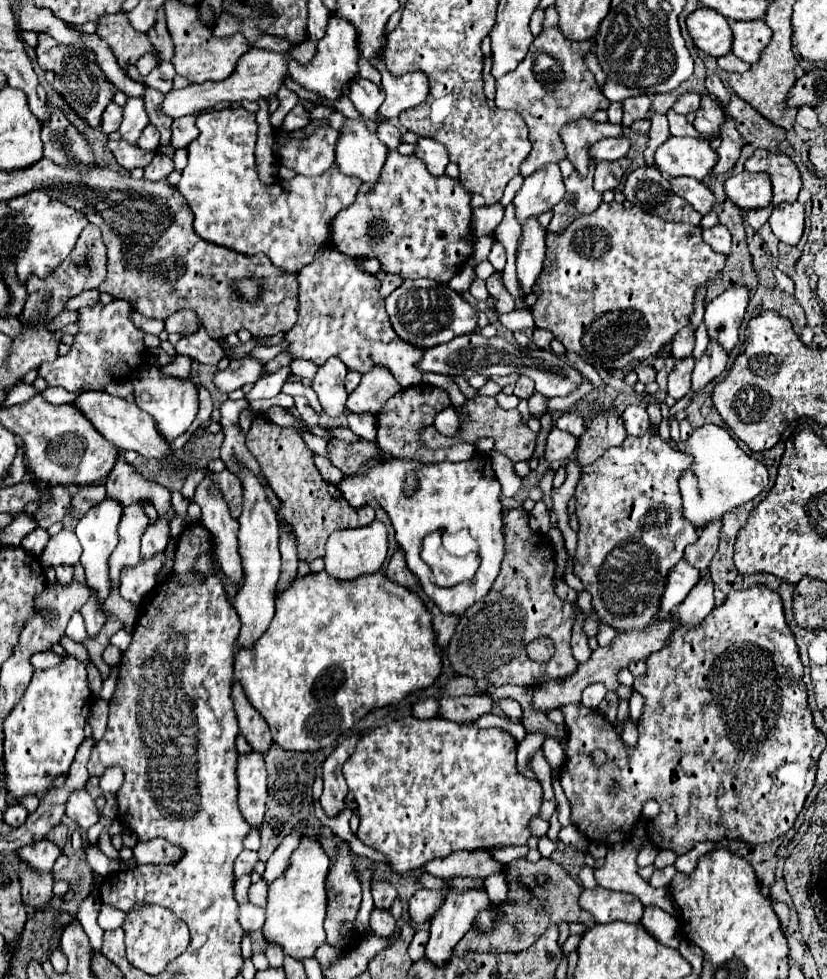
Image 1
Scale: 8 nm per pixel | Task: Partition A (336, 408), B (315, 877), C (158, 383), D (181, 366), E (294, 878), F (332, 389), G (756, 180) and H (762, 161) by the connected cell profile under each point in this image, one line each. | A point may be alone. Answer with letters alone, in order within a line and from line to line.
A F
B E
C
D
G
H

